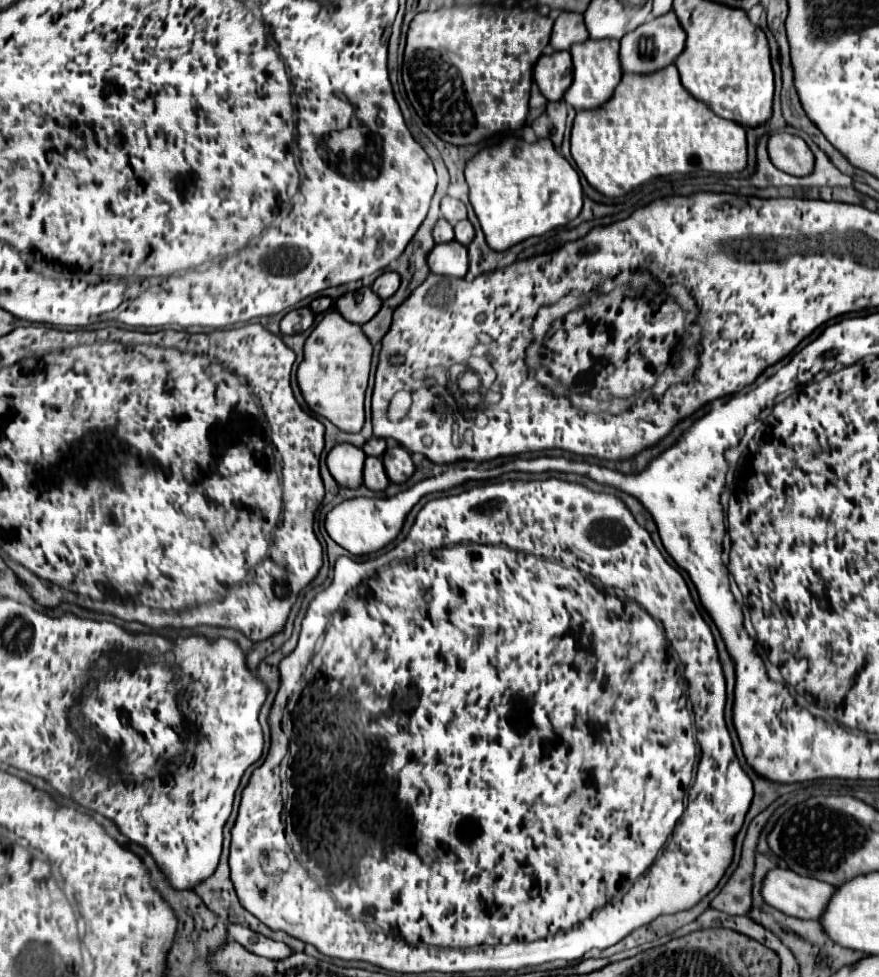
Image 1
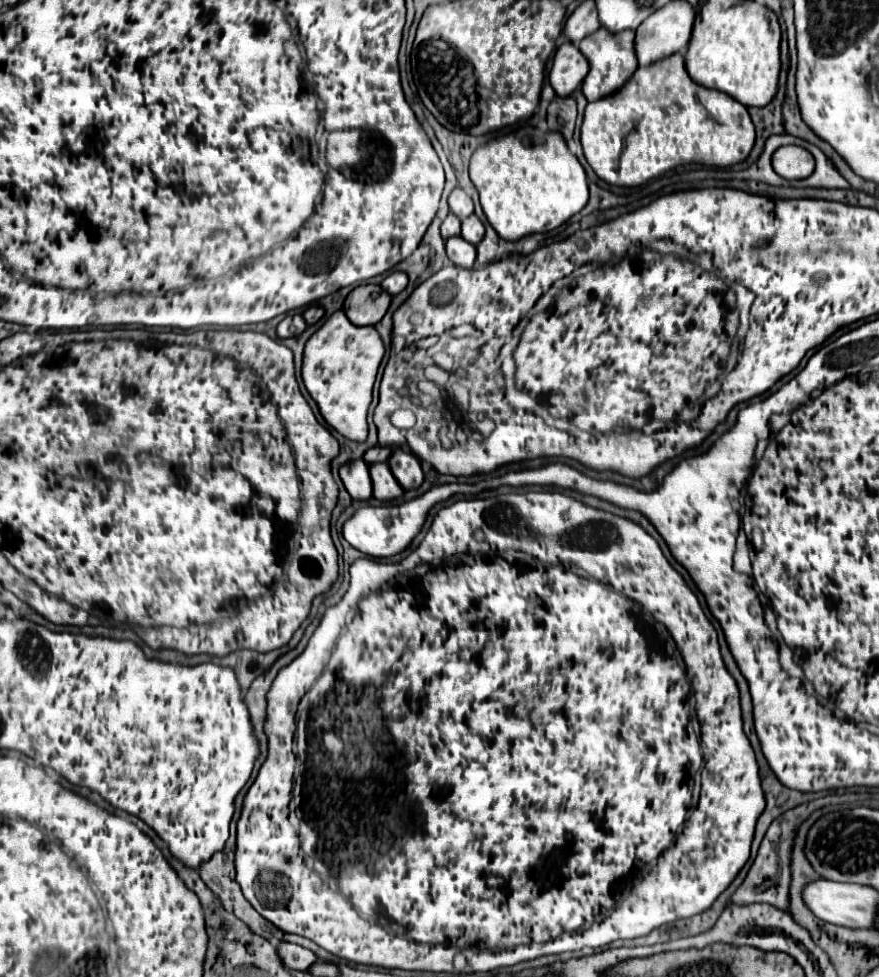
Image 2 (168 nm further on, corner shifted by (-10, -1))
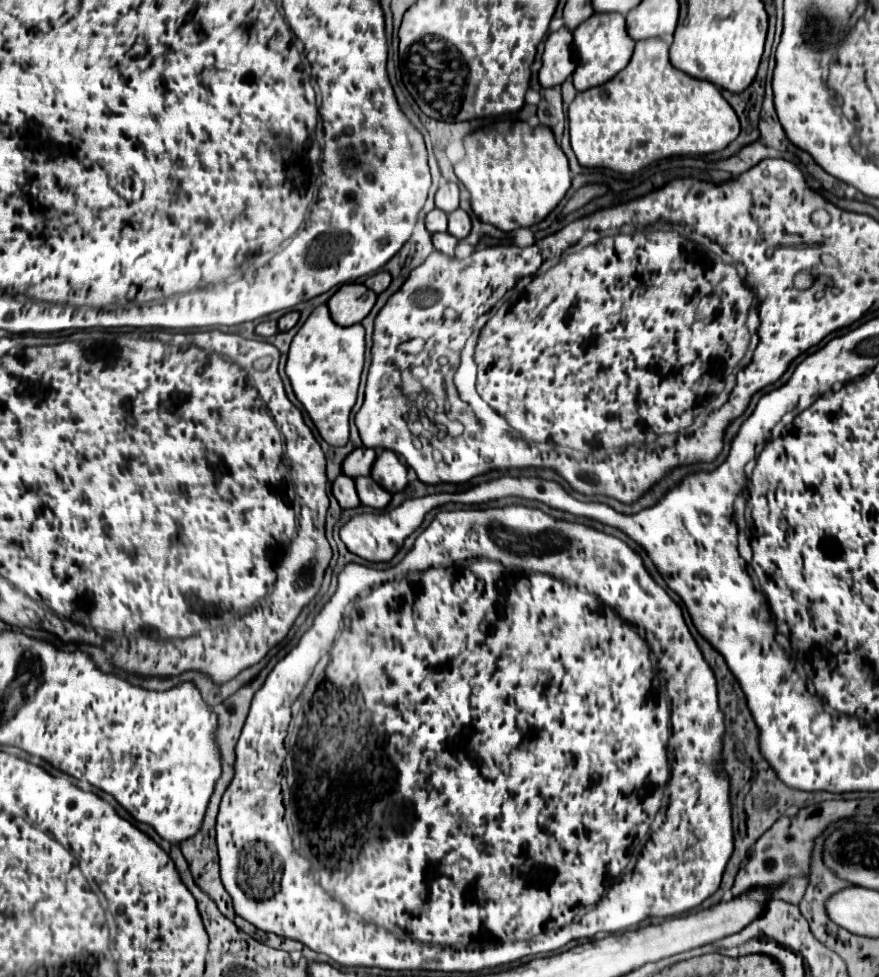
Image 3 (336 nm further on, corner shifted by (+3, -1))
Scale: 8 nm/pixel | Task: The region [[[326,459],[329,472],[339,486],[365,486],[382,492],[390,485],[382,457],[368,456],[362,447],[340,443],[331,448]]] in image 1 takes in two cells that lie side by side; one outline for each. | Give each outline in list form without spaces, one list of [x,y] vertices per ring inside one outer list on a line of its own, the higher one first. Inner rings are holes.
[[[340,443],[331,448],[326,465],[335,481],[342,487],[362,486],[365,458],[368,457],[362,447]]]
[[[368,456],[365,458],[362,486],[372,491],[382,492],[390,485],[389,476],[385,471],[382,457]]]

